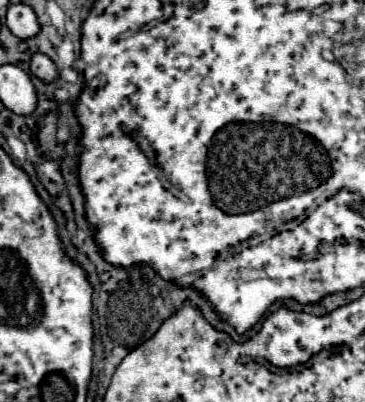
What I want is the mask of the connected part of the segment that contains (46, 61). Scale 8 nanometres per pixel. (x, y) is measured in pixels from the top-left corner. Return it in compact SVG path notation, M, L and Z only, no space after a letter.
M42 53L32 55L30 71L32 71L32 75L36 75L44 83L56 83L56 79L58 79L58 71L56 71L52 59L46 57L46 55L42 55Z

